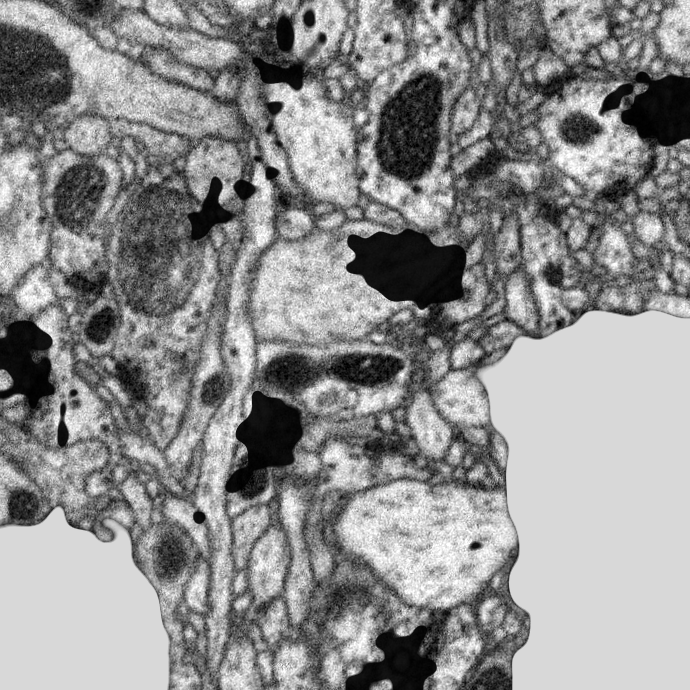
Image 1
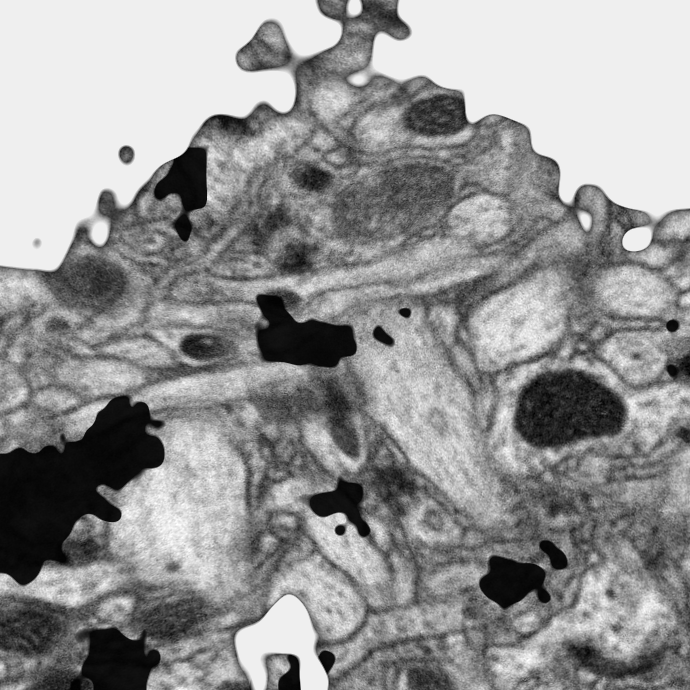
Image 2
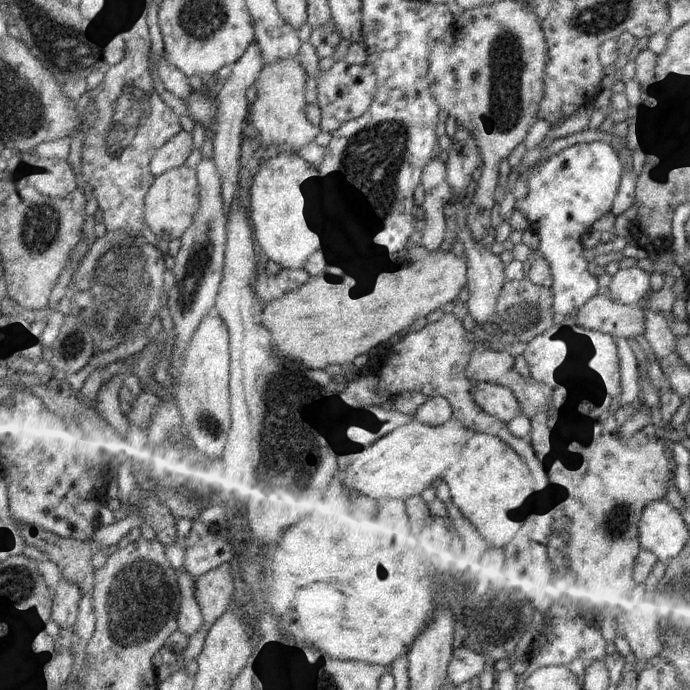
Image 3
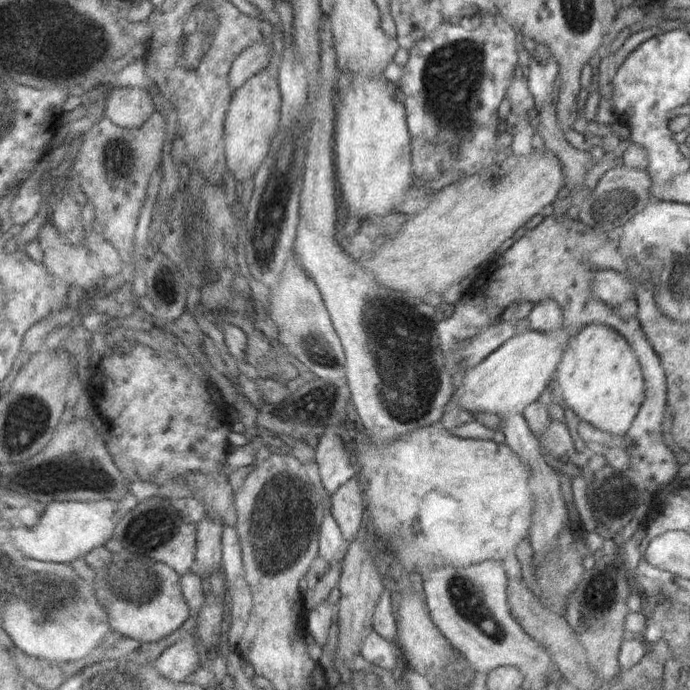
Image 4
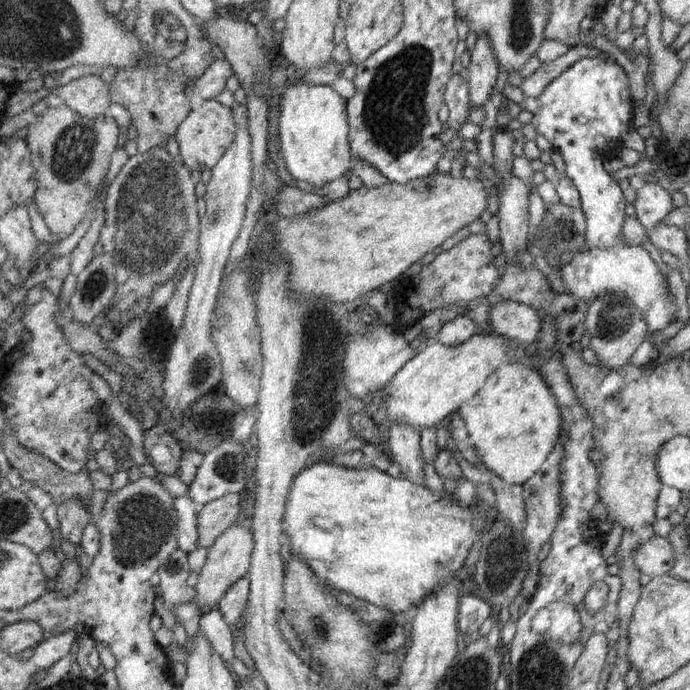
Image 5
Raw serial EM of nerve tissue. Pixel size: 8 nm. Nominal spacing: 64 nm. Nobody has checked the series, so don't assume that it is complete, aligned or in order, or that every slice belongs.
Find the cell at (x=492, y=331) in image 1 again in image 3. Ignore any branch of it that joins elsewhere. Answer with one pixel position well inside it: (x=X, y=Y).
(x=497, y=401)

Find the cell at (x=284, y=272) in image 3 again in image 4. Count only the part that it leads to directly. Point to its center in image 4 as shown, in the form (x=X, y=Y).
(x=376, y=233)

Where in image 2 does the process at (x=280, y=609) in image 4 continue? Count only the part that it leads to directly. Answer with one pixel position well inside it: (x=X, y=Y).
(x=1, y=274)

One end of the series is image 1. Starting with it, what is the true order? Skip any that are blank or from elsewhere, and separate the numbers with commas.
1, 2, 5, 3, 4

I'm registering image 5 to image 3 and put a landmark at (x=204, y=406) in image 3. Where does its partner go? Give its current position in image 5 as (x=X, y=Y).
(x=235, y=344)

